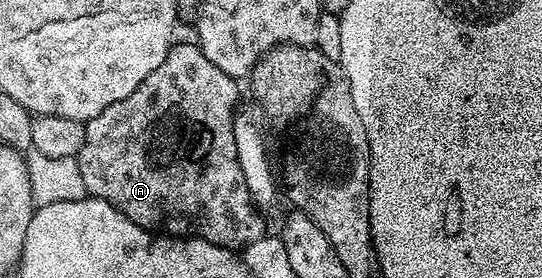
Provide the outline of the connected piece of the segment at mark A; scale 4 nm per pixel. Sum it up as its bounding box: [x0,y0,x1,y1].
[76,43,267,250]

